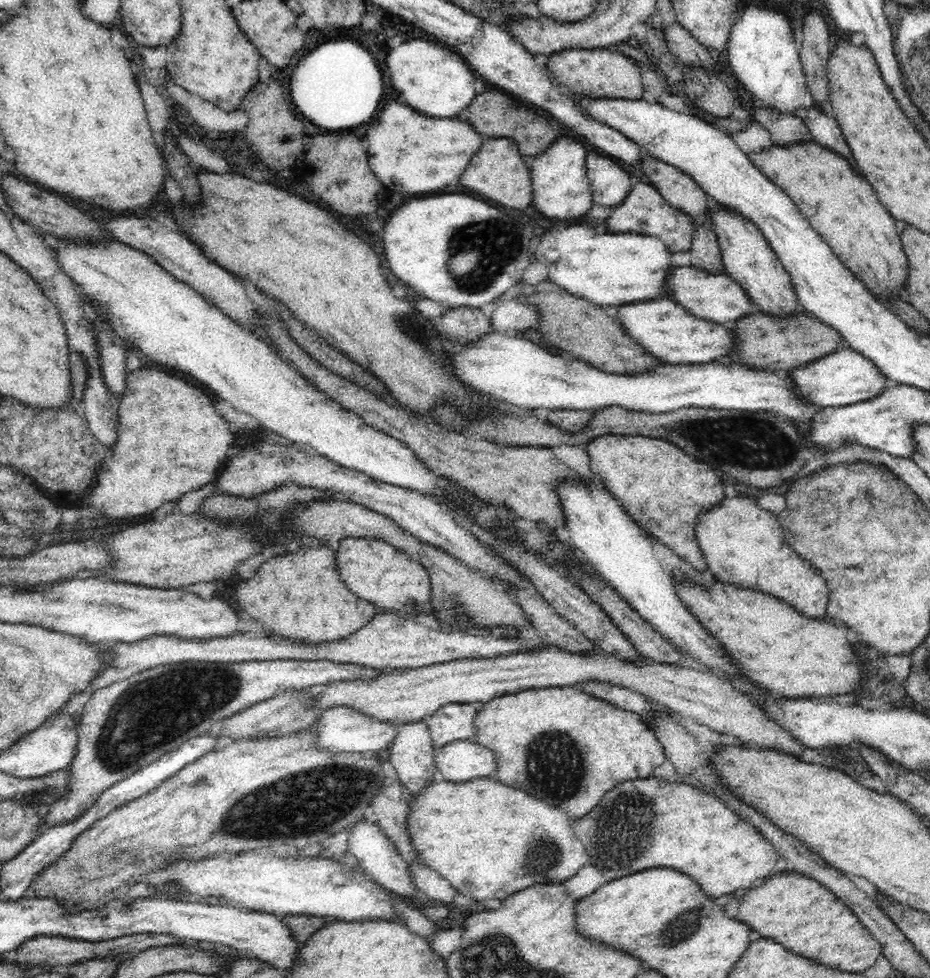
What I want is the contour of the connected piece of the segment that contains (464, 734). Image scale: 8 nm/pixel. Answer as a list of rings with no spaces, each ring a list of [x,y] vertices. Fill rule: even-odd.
[[[445,704],[432,716],[427,717],[426,723],[431,732],[434,748],[444,747],[454,741],[470,741],[475,737],[474,704]]]

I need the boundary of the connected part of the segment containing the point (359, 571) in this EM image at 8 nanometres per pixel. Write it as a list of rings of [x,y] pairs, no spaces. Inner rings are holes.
[[[348,536],[339,543],[340,548],[335,556],[337,569],[345,587],[352,594],[382,608],[382,613],[402,613],[412,619],[416,618],[416,612],[411,612],[411,608],[408,608],[410,604],[417,610],[429,604],[432,585],[428,571],[410,555],[375,537]]]

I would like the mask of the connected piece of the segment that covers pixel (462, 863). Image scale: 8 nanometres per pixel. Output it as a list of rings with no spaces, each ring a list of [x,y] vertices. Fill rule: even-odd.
[[[488,777],[464,783],[440,780],[426,786],[412,797],[405,830],[420,862],[435,870],[458,892],[477,901],[488,898],[502,901],[538,882],[564,882],[579,868],[590,864],[586,848],[572,832],[562,808],[554,808],[522,790],[508,788]]]

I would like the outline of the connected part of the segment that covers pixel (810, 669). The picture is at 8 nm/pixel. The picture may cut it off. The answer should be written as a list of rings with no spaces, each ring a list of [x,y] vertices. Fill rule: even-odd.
[[[709,574],[709,581],[704,585],[700,581],[675,580],[672,577],[672,584],[676,589],[676,594],[682,602],[692,612],[694,617],[700,621],[704,630],[712,635],[712,638],[720,642],[720,648],[732,663],[736,663],[736,668],[740,675],[750,679],[754,683],[768,689],[773,695],[782,697],[820,698],[820,696],[842,696],[852,690],[862,680],[862,667],[858,662],[858,656],[854,654],[850,642],[848,642],[848,630],[844,626],[828,624],[823,620],[812,620],[811,617],[804,616],[792,605],[786,604],[783,600],[778,600],[768,592],[760,592],[754,588],[736,588],[735,581],[719,580],[718,576]]]

